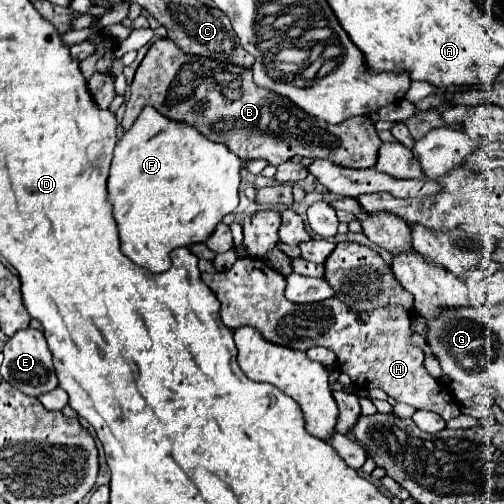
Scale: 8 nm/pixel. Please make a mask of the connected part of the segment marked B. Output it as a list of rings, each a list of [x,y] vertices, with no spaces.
[[[167,38],[151,44],[135,72],[123,116],[125,130],[129,130],[145,104],[155,106],[167,118],[199,128],[215,142],[227,144],[239,158],[265,158],[275,166],[299,154],[325,158],[345,168],[371,168],[381,146],[369,116],[353,116],[335,126],[321,122],[287,98],[255,86],[249,70],[185,54]]]

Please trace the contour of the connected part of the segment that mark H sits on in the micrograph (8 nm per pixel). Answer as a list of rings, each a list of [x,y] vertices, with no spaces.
[[[239,258],[229,270],[215,272],[215,274],[201,274],[201,280],[215,292],[217,300],[221,302],[221,320],[227,328],[239,328],[239,326],[255,326],[267,340],[295,348],[295,350],[309,350],[311,346],[325,346],[331,348],[337,356],[337,366],[341,372],[345,372],[353,384],[363,388],[381,388],[389,396],[393,396],[397,402],[405,402],[417,410],[429,410],[439,414],[443,420],[451,420],[461,414],[457,400],[451,396],[449,388],[443,386],[439,380],[435,380],[423,366],[423,352],[405,340],[411,336],[411,318],[409,312],[399,306],[389,306],[373,312],[353,312],[349,306],[339,302],[337,298],[329,298],[325,302],[315,304],[291,304],[285,300],[285,278],[271,266],[267,266],[261,258]]]

